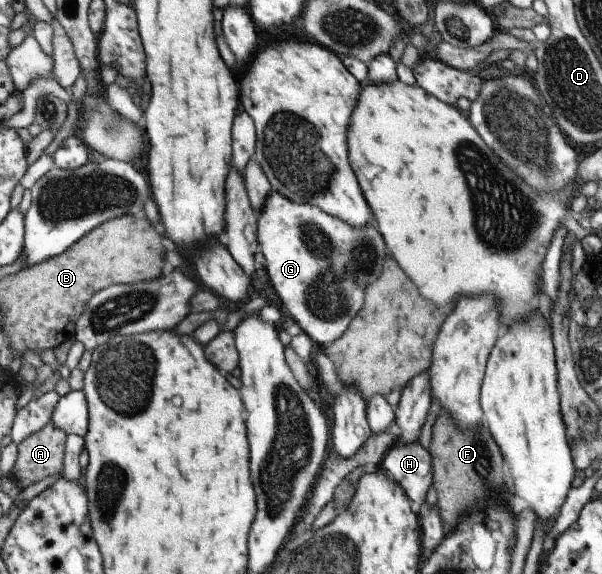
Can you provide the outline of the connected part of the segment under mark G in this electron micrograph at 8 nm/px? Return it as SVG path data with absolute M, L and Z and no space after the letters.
M278 191L267 194L261 212L256 215L256 241L258 251L265 258L264 269L270 284L283 308L313 343L320 348L337 340L349 326L351 318L363 306L363 290L379 278L383 266L383 240L377 234L375 224L353 228L335 216L311 206L307 202L296 203L281 196Z

